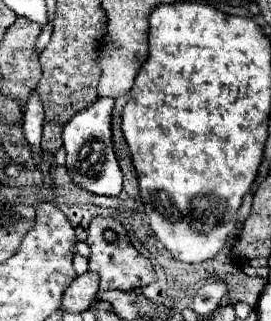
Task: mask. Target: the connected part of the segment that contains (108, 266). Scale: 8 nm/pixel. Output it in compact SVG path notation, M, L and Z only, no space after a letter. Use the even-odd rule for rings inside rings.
M95 217L89 227L89 237L87 245L91 247L91 259L89 259L89 271L97 271L101 277L99 289L119 289L119 291L129 291L129 289L139 289L143 285L149 285L155 281L155 271L149 259L145 259L129 241L127 231L123 225L111 217ZM111 229L117 233L115 241L105 239L105 231Z

